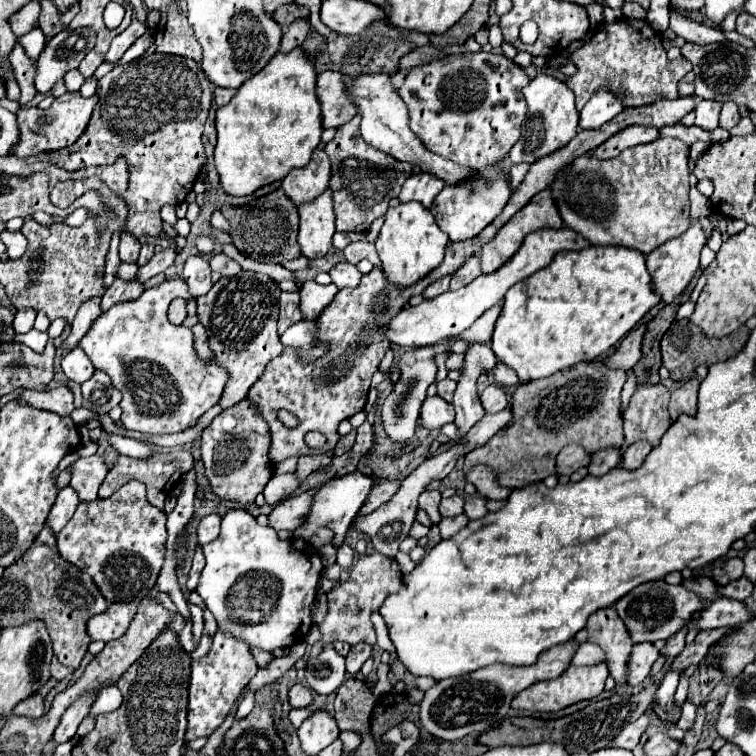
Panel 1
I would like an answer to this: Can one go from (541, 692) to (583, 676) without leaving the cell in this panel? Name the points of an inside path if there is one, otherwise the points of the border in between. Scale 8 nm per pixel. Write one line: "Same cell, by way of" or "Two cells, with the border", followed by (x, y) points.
Same cell, by way of (559, 692), (573, 678)

